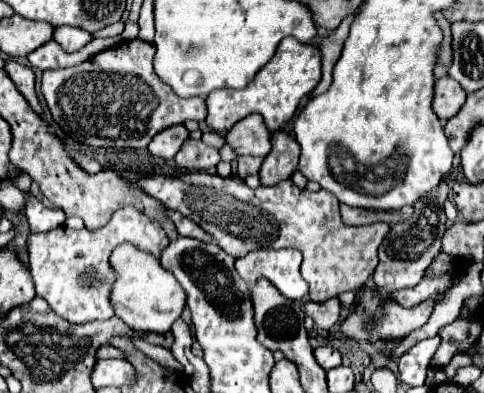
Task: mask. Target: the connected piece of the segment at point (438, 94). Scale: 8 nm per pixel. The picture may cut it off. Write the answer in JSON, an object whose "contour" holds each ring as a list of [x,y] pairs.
{"contour":[[[448,76],[446,78],[438,78],[436,84],[434,84],[432,110],[442,122],[446,122],[454,114],[458,114],[458,110],[466,102],[466,96],[468,94],[462,90],[462,86],[458,86],[458,82],[454,82],[452,78],[448,78]]]}

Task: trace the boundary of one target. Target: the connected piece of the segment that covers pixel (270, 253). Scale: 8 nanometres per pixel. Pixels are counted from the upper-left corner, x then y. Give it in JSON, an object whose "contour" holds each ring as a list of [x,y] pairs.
{"contour":[[[254,250],[254,254],[237,259],[235,268],[248,284],[262,276],[286,298],[302,300],[308,296],[308,284],[300,276],[300,262],[302,254],[298,250]]]}

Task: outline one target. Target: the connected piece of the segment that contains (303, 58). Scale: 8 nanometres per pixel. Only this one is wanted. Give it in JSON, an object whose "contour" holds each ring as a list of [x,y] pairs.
{"contour":[[[292,36],[284,38],[272,60],[258,70],[254,80],[242,90],[214,90],[208,94],[208,118],[210,130],[230,130],[238,120],[248,114],[262,114],[270,132],[282,130],[298,110],[300,98],[308,96],[320,82],[320,50],[314,44],[302,44]]]}

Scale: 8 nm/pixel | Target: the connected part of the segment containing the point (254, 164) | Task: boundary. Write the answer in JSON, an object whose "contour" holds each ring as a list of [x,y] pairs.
{"contour":[[[240,156],[238,158],[238,176],[242,180],[246,180],[246,176],[250,174],[258,174],[262,164],[262,158],[252,158],[252,156]]]}

